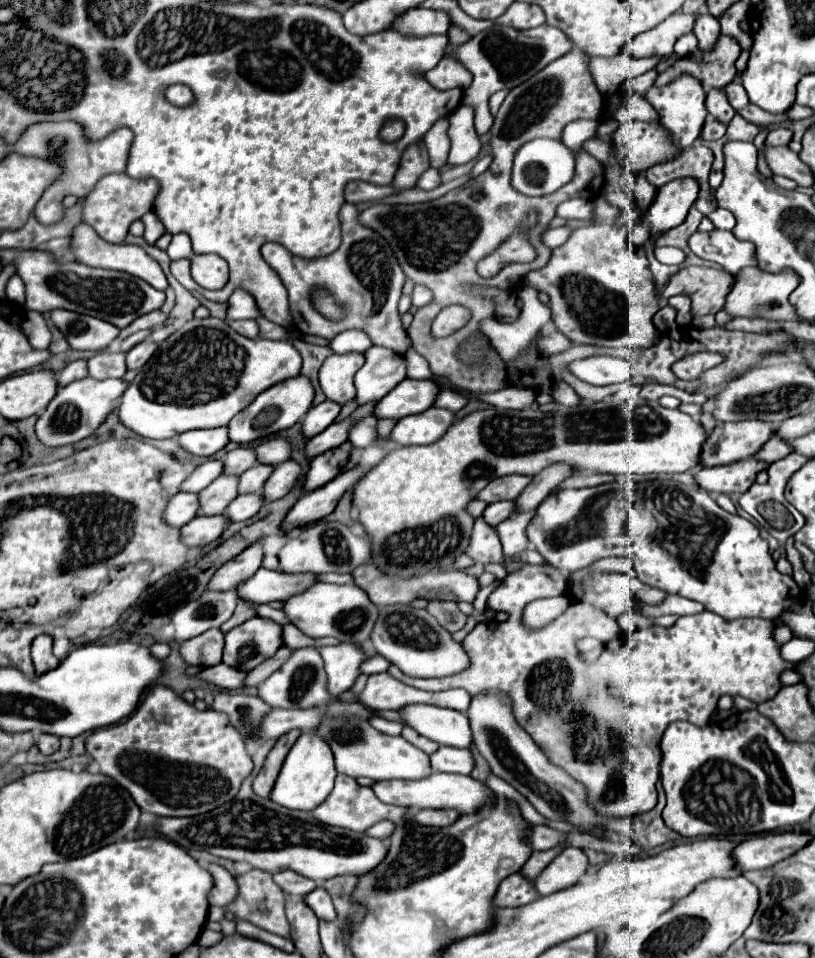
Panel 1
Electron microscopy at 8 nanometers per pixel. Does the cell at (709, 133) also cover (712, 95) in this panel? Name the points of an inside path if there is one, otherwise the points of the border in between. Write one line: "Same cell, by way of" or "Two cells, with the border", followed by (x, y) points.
Two cells, with the border (709, 116), (712, 117), (712, 119), (718, 120), (720, 123), (726, 125)

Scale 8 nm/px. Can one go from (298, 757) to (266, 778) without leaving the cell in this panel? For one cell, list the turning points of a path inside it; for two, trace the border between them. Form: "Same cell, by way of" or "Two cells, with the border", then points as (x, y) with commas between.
Two cells, with the border (269, 797), (287, 754), (289, 754), (295, 742), (299, 739), (299, 736), (304, 733)

